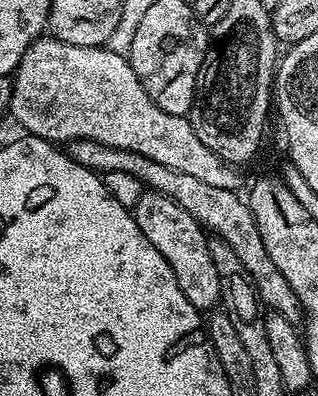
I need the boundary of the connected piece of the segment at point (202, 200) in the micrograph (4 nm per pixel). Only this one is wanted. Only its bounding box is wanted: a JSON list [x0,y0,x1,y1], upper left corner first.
[68,139,302,324]

